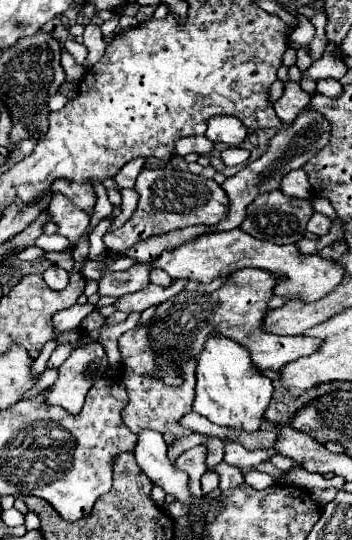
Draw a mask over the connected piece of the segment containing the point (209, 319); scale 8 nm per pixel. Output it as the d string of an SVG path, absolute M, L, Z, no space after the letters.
M244 268L244 270L234 272L232 276L226 276L224 284L212 294L182 290L178 296L158 304L156 314L150 318L150 324L148 324L150 346L152 346L154 354L156 354L156 368L154 368L154 372L150 376L162 378L170 386L182 384L182 378L178 376L178 372L180 372L178 368L184 364L184 360L198 358L200 352L204 350L206 340L212 334L226 336L226 338L242 344L250 352L250 360L252 360L252 364L254 364L254 368L258 372L280 370L284 364L288 364L292 360L298 360L302 356L310 356L310 352L314 352L314 348L318 348L322 344L322 340L306 338L306 336L274 336L274 334L266 334L262 330L262 320L264 320L264 314L266 314L266 302L274 296L274 286L276 286L276 278L270 272L264 272L264 270L258 270L258 268Z

